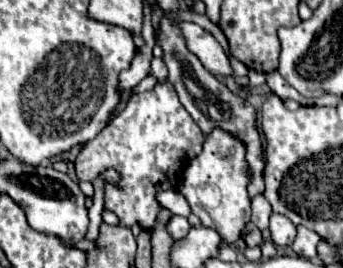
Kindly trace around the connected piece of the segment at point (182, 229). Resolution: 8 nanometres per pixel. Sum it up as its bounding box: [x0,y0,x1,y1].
[169,216,189,240]

